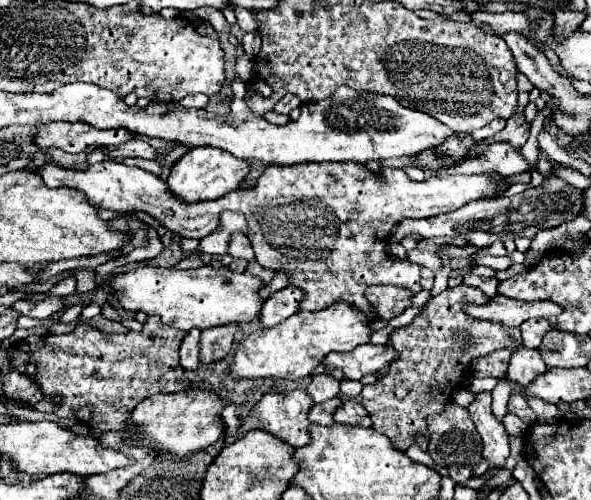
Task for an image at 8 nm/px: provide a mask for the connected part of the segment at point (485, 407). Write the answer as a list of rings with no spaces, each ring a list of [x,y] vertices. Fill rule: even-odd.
[[[482,391],[476,393],[474,401],[466,405],[466,411],[470,413],[482,443],[484,443],[484,457],[490,461],[492,467],[502,467],[508,453],[510,453],[510,443],[508,443],[508,433],[504,429],[504,423],[492,413],[492,397],[490,393]]]

